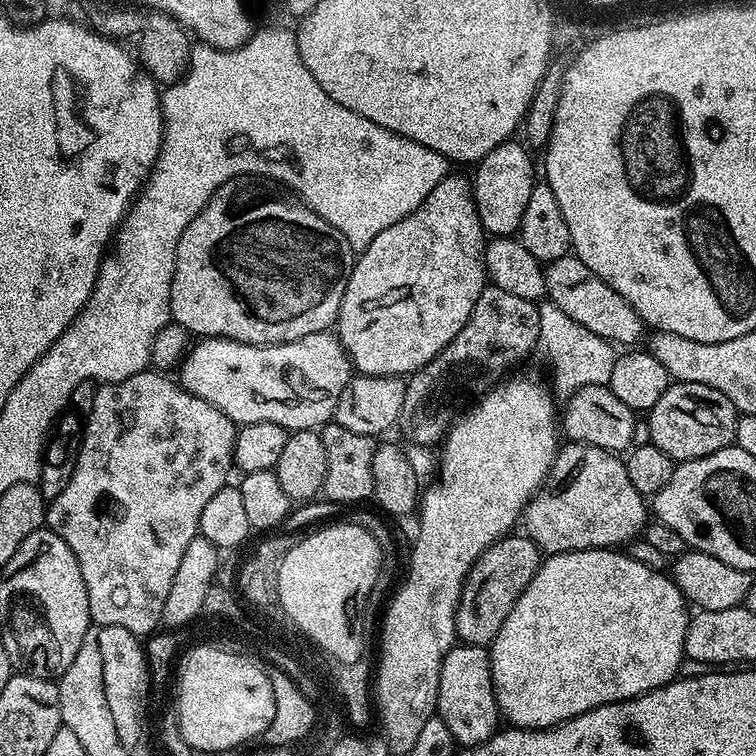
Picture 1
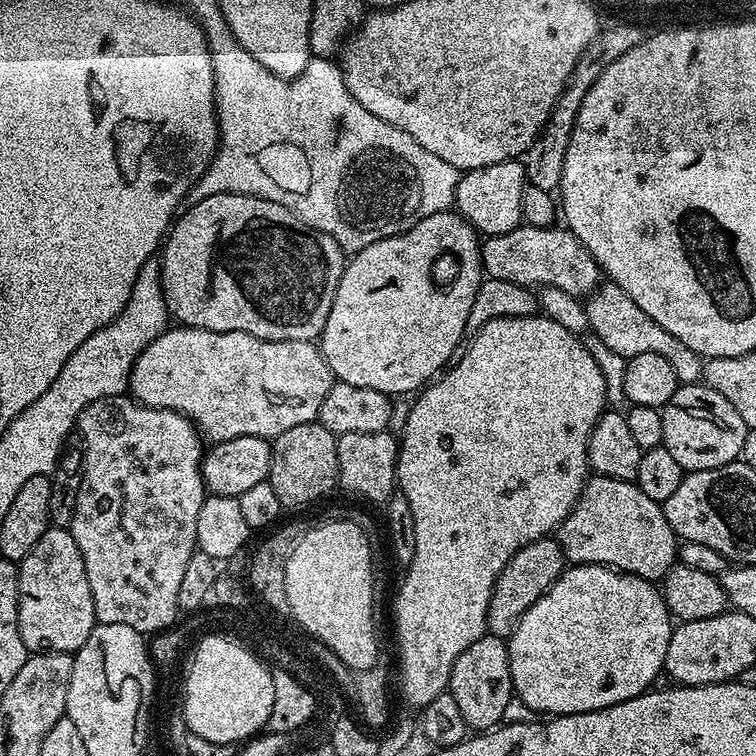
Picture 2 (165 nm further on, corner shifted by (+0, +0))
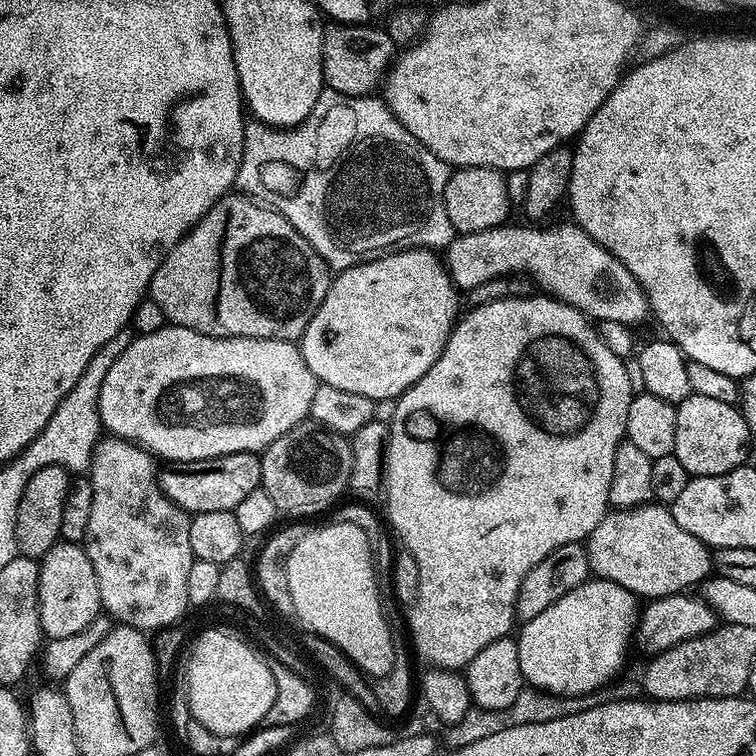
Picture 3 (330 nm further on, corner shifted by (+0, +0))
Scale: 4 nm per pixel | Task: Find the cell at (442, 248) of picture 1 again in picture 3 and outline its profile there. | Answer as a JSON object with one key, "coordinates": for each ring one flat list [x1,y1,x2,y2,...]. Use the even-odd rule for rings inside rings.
{"coordinates":[[426,248,396,250,391,254,380,254,375,258,365,259,363,264,356,264,352,268,343,269,337,276,340,277,337,280,335,277,329,283,326,298,322,298,318,310,310,318,306,330,300,335,298,347,302,358,319,383,338,386,338,390,350,390,353,394,366,394,366,398,377,402,383,402,383,400,395,401,410,386,414,386,414,382,418,382,418,378,422,378,422,374,426,374,426,370,430,370,430,366,434,366,434,362,438,362,438,358,442,354,442,350,452,333,452,328,456,325,458,319,458,311,456,312,458,289,449,279,441,257,435,251]]}

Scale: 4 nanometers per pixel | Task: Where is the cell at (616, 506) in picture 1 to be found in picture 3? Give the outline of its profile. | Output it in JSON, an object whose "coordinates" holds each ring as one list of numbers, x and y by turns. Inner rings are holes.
{"coordinates":[[656,502,643,508,609,511,588,535,586,547,592,571,599,579,614,582,645,601,687,593,714,572,713,549,682,530,671,511]]}

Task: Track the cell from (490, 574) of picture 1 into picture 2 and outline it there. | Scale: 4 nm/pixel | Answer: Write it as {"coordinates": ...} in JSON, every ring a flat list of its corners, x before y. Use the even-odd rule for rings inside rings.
{"coordinates":[[545,538,521,546,496,576,496,585,492,587,488,603,487,631,494,636,511,636,522,614,564,573,565,567,566,561,559,539]]}

